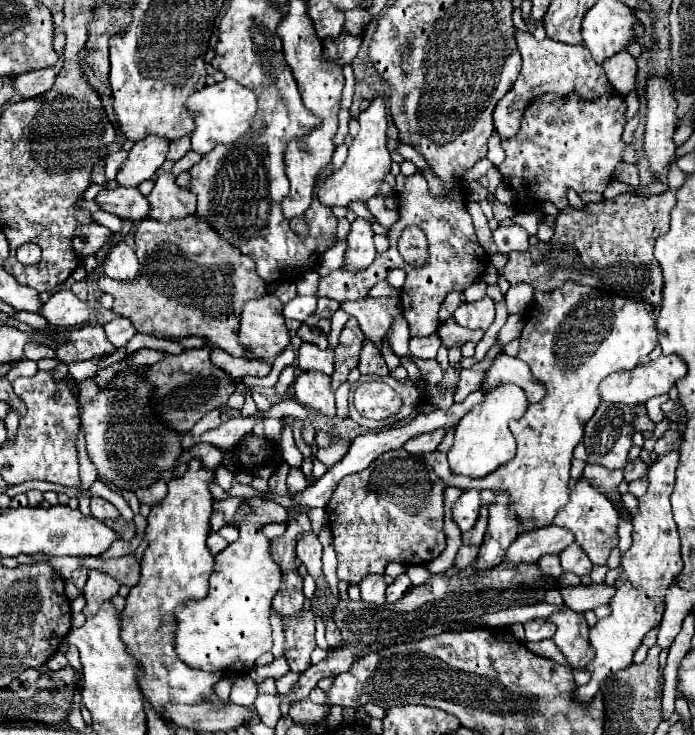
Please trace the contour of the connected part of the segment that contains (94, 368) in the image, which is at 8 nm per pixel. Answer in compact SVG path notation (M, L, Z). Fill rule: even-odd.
M96 357L96 359L90 359L90 361L72 363L72 365L68 365L68 367L70 367L70 373L74 375L74 379L76 379L78 383L82 383L84 379L94 379L94 377L96 377L100 361L102 361L102 357Z

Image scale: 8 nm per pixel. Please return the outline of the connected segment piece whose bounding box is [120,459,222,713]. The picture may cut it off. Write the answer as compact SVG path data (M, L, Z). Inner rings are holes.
M192 459L188 461L188 469L182 477L174 477L168 481L168 495L152 505L152 511L148 515L148 527L146 527L146 541L148 547L142 557L142 579L136 587L130 589L128 599L126 599L126 609L122 617L122 635L120 639L126 643L128 653L138 659L142 667L140 675L140 687L150 701L150 705L160 713L162 707L168 701L174 703L202 703L206 701L204 695L214 691L214 685L220 681L222 675L198 671L186 667L176 651L174 651L174 607L190 601L190 599L202 599L208 593L208 577L214 569L214 557L206 545L208 533L210 533L210 515L212 515L212 493L210 493L210 483L214 481L214 471L206 469L202 461Z

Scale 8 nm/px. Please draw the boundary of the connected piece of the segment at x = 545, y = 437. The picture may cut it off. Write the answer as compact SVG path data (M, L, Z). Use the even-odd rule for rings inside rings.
M564 283L564 287L552 291L552 293L534 293L534 305L530 309L528 321L520 335L520 351L518 359L528 363L532 375L540 379L548 393L546 397L530 405L526 413L510 423L510 431L516 439L516 457L508 461L506 465L498 467L498 471L482 477L482 479L470 479L464 475L450 475L450 469L446 469L446 455L440 451L434 451L430 455L424 455L424 459L434 467L434 471L454 487L464 489L490 489L494 493L506 493L508 503L512 511L516 513L522 531L534 531L538 527L546 527L556 517L558 509L566 503L570 489L570 463L572 463L572 451L582 441L582 431L586 421L594 415L594 411L600 405L598 397L598 385L604 377L616 371L634 369L640 361L640 357L646 357L654 347L658 345L658 333L656 333L656 315L654 307L646 301L636 299L624 299L618 295L606 295L600 289L578 285L578 283Z

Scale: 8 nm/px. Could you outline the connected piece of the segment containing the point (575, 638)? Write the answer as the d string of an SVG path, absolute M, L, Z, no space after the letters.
M568 609L568 611L554 613L550 621L558 625L556 635L552 639L562 651L562 655L566 657L568 665L576 669L584 669L588 661L592 661L594 657L594 649L590 647L588 641L588 625L584 615Z

